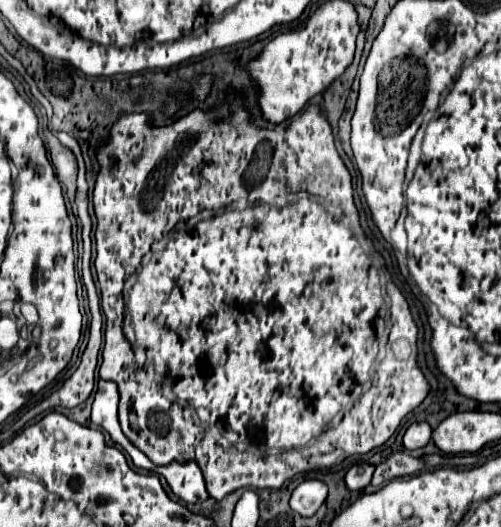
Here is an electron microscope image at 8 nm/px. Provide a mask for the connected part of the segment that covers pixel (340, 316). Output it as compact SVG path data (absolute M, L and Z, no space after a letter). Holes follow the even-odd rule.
M230 87L230 89L228 89L228 91L226 91L226 101L224 101L224 103L222 103L222 105L218 105L218 107L214 107L214 109L210 109L210 111L202 111L202 109L194 109L194 111L190 111L190 113L188 113L188 115L184 115L184 117L180 117L180 119L174 119L174 123L168 123L168 125L164 125L164 127L154 127L154 125L152 125L152 121L150 121L150 115L148 115L148 113L120 113L120 117L118 117L118 121L116 121L116 123L114 123L114 125L112 125L112 129L110 129L110 135L108 135L108 139L106 139L106 141L104 141L104 143L100 143L100 145L98 145L98 149L96 149L96 159L98 159L98 165L100 165L100 171L98 171L98 177L96 177L96 187L94 187L94 213L96 213L96 219L98 219L98 225L96 225L96 253L98 253L98 255L96 255L96 261L94 261L94 265L96 265L96 273L97 273L97 276L98 276L98 282L99 282L99 285L100 285L100 290L101 290L101 293L102 293L102 309L104 309L104 313L106 313L106 317L108 317L108 329L106 329L106 347L104 347L104 355L102 355L102 365L100 365L100 371L98 371L98 373L100 373L100 377L102 377L102 379L110 379L110 381L114 381L114 383L116 383L116 385L118 385L118 391L120 391L120 405L118 405L118 419L120 419L120 427L122 427L122 433L124 433L124 435L126 435L126 437L128 437L128 439L130 439L130 443L132 443L132 445L134 445L134 447L138 447L138 449L140 449L140 451L142 451L142 453L144 453L144 455L146 455L146 457L148 457L148 459L150 459L150 461L154 461L154 463L156 463L156 465L170 465L170 463L172 463L172 461L178 461L178 463L188 463L188 461L196 461L196 463L198 463L198 467L200 467L200 469L202 469L202 473L204 473L204 479L206 479L206 487L208 487L208 493L210 493L210 497L212 497L212 499L216 499L216 501L220 501L220 499L224 499L224 497L226 497L226 495L230 495L230 493L232 493L232 491L236 491L236 490L237 490L237 489L240 489L240 487L248 487L248 489L257 489L257 490L259 490L259 489L279 489L279 488L280 488L280 487L282 487L282 485L283 485L283 484L284 484L284 481L287 481L287 480L289 480L289 479L291 479L291 478L293 478L293 477L294 477L294 476L296 476L296 475L298 475L298 474L302 474L302 473L306 473L306 472L308 472L308 471L312 471L312 470L322 470L322 469L325 469L325 468L330 468L330 467L333 467L333 466L336 466L336 465L339 465L339 464L340 464L340 463L341 463L341 462L342 462L342 461L344 461L344 459L346 459L346 457L350 457L350 455L364 455L364 453L368 453L368 451L372 451L372 449L374 449L374 447L380 447L380 445L382 445L382 443L386 443L386 441L388 441L388 439L390 439L390 435L392 435L392 433L394 433L394 431L396 431L396 429L398 429L398 425L400 425L400 421L402 421L402 419L404 419L404 415L406 415L406 413L410 413L410 411L412 411L412 409L416 409L416 407L418 407L418 403L422 403L422 401L424 401L424 399L426 399L426 395L428 395L428 393L430 393L430 383L428 383L428 379L426 379L426 377L424 377L424 373L422 373L422 369L420 369L420 367L418 367L418 345L416 345L416 341L418 341L418 327L416 327L416 323L414 323L414 319L412 319L412 313L410 313L410 307L408 307L408 301L406 301L406 297L404 297L404 295L402 295L402 291L400 291L400 289L398 289L398 287L396 287L396 285L392 285L392 283L386 283L386 291L384 291L384 289L382 289L382 285L380 285L380 275L378 275L378 269L376 269L376 267L374 267L374 263L372 263L372 257L370 257L370 255L366 255L366 253L364 253L364 249L362 249L362 245L360 245L360 243L358 243L358 239L362 239L362 241L364 241L364 237L366 237L366 235L364 235L364 231L362 231L362 227L360 227L360 217L358 217L358 209L356 209L356 205L354 205L354 191L352 191L352 177L350 177L350 171L348 171L348 169L346 169L346 165L344 165L344 161L342 161L342 157L340 157L340 155L338 155L338 151L337 151L337 150L336 150L336 148L335 148L335 145L334 145L334 135L332 135L332 127L331 127L331 126L330 126L330 121L328 121L328 119L326 119L326 115L324 115L324 111L322 111L322 105L310 105L310 107L308 107L308 109L306 109L306 111L304 111L304 113L302 113L302 115L298 115L298 117L296 117L296 119L292 119L292 121L290 121L290 123L288 123L288 125L274 125L274 127L272 127L272 125L266 125L266 127L258 127L258 125L256 125L256 123L254 123L254 121L252 121L252 115L250 115L250 111L248 111L248 109L246 109L246 105L244 105L244 95L242 95L242 93L238 93L238 91L236 91L236 89L232 89L232 87ZM246 199L248 199L248 205L246 205L246 203L244 203L244 205L242 205L242 207L244 207L244 209L242 209L242 207L236 207L236 201L246 201ZM324 199L326 199L326 201L328 201L328 203L330 203L330 205L334 205L334 207L340 207L340 209L342 209L342 215L346 215L346 219L350 219L350 225L352 225L352 227L354 227L354 229L356 229L356 235L358 235L358 239L356 239L356 237L354 237L354 233L352 233L352 229L350 229L350 227L348 227L348 225L346 225L346 223L344 223L344 221L342 221L342 219L340 219L340 217L336 217L336 215L332 215L332 213L330 213L330 211L326 211L326 203L324 203ZM222 203L230 203L230 205L234 205L234 207L236 207L236 209L234 209L234 211L224 211L224 213L218 213L218 215L212 215L212 217L208 217L208 219L200 219L200 221L196 221L196 223L190 223L190 219L194 219L194 217L196 217L196 215L200 215L200 211L204 211L204 209L214 209L214 213L216 213L216 211L222 211ZM168 233L172 233L172 235L170 235L170 239L168 239L168 243L166 243L166 247L164 247L164 251L158 251L158 253L156 253L156 255L152 255L152 259L150 259L150 261L148 261L148 263L146 263L146 265L140 265L140 261L142 261L142 255L146 255L146 251L148 251L148 249L150 249L150 243L154 243L154 237L166 237L166 235L168 235ZM134 267L136 267L136 281L134 281L134 285L132 285L132 287L130 287L130 289L128 289L128 301L126 301L126 307L128 307L128 313L130 313L130 317L132 317L132 327L134 327L134 333L136 333L136 345L138 345L138 347L142 347L142 349L144 349L144 351L146 351L146 359L148 359L148 361L150 361L150 363L152 363L152 369L154 369L154 373L152 373L152 371L150 371L150 369L148 369L148 367L142 367L142 365L136 365L136 363L134 363L134 353L132 353L132 347L130 347L130 345L128 345L128 341L126 341L126 339L124 339L124 335L122 335L122 327L118 327L118 307L119 307L119 310L120 310L120 308L121 308L121 306L122 306L122 302L124 302L124 298L123 298L123 289L124 289L124 282L125 282L125 280L126 280L126 275L130 275L130 271L134 271ZM386 293L388 293L388 301L390 301L390 317L388 317L388 321L392 321L392 327L390 327L390 343L388 343L388 355L386 355L386 357L384 357L384 359L382 359L382 361L380 361L380 363L378 363L378 369L376 369L376 373L374 373L374 381L372 381L372 387L370 387L370 389L368 389L368 391L366 391L366 393L362 393L362 385L366 385L366 383L368 383L368 381L370 381L370 369L372 369L372 365L374 365L374 361L376 361L376 357L378 357L378 341L376 341L376 335L374 335L374 321L376 321L376 319L380 319L380 317L386 317L386 315L388 315L388 305L386 305ZM162 385L170 385L170 389L172 389L172 393L174 393L174 397L176 397L176 401L172 401L172 399L166 399L166 397L164 397L164 395L162 395Z

